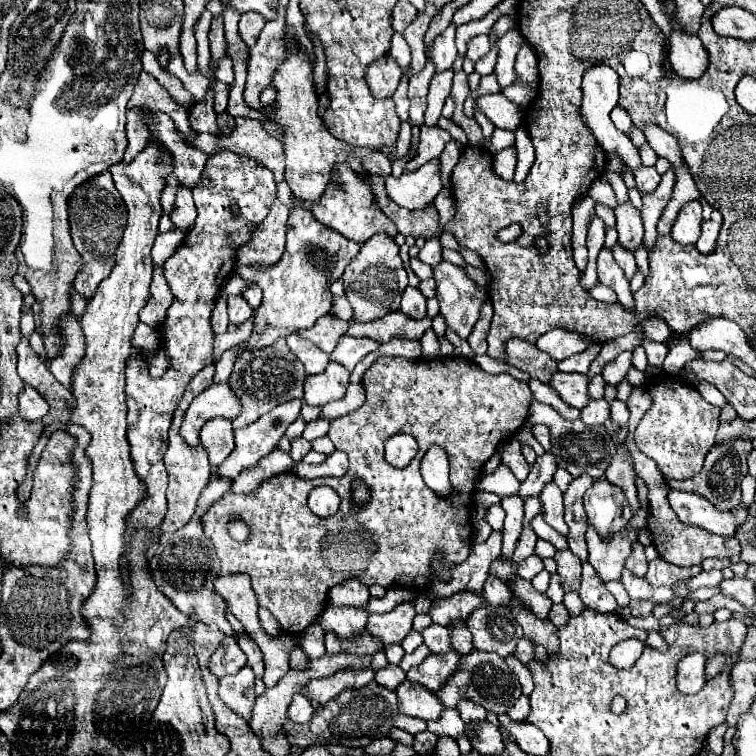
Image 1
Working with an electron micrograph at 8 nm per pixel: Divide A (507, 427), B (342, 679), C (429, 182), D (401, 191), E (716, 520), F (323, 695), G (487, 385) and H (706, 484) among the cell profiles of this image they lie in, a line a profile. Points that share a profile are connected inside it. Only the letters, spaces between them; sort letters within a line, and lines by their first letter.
A G
B F
C D
E
H

